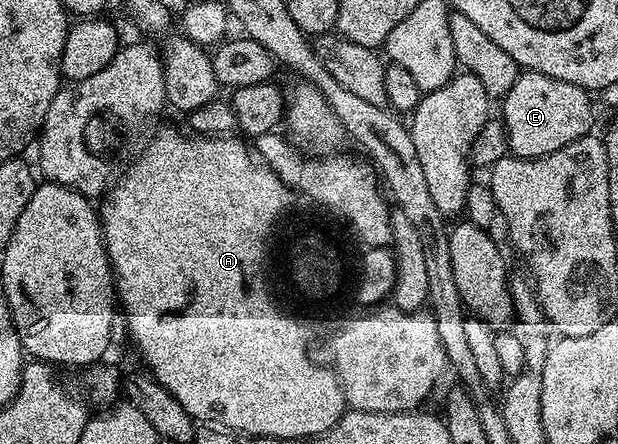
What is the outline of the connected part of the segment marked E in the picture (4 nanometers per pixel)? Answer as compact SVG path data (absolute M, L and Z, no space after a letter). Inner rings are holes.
M521 70L502 98L502 122L508 134L508 150L520 159L541 159L589 134L593 96L570 81L558 81L546 73Z

